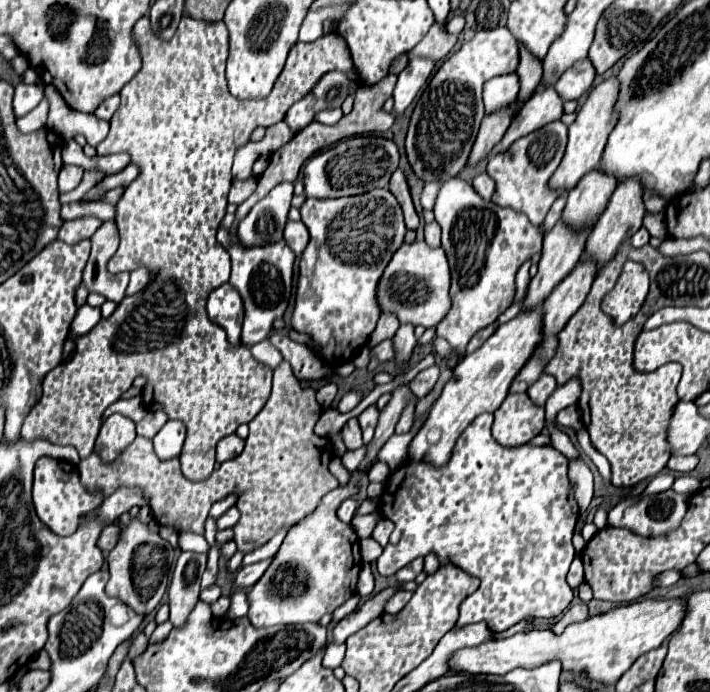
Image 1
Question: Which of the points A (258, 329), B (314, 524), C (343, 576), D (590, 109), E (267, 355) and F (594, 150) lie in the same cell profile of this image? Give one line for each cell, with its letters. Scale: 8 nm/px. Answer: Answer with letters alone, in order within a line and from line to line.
A
B C
D F
E

